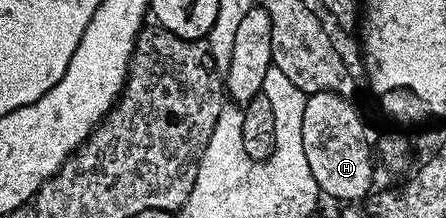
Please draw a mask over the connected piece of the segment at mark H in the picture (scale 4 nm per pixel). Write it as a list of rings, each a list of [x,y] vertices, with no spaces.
[[[337,92],[313,93],[308,95],[305,118],[301,118],[306,159],[309,170],[313,170],[313,178],[317,178],[320,193],[335,200],[347,200],[343,202],[359,202],[363,195],[366,197],[372,191],[371,179],[375,176],[376,164],[372,141],[371,144],[367,141],[367,128],[351,103],[348,97],[339,96]]]

